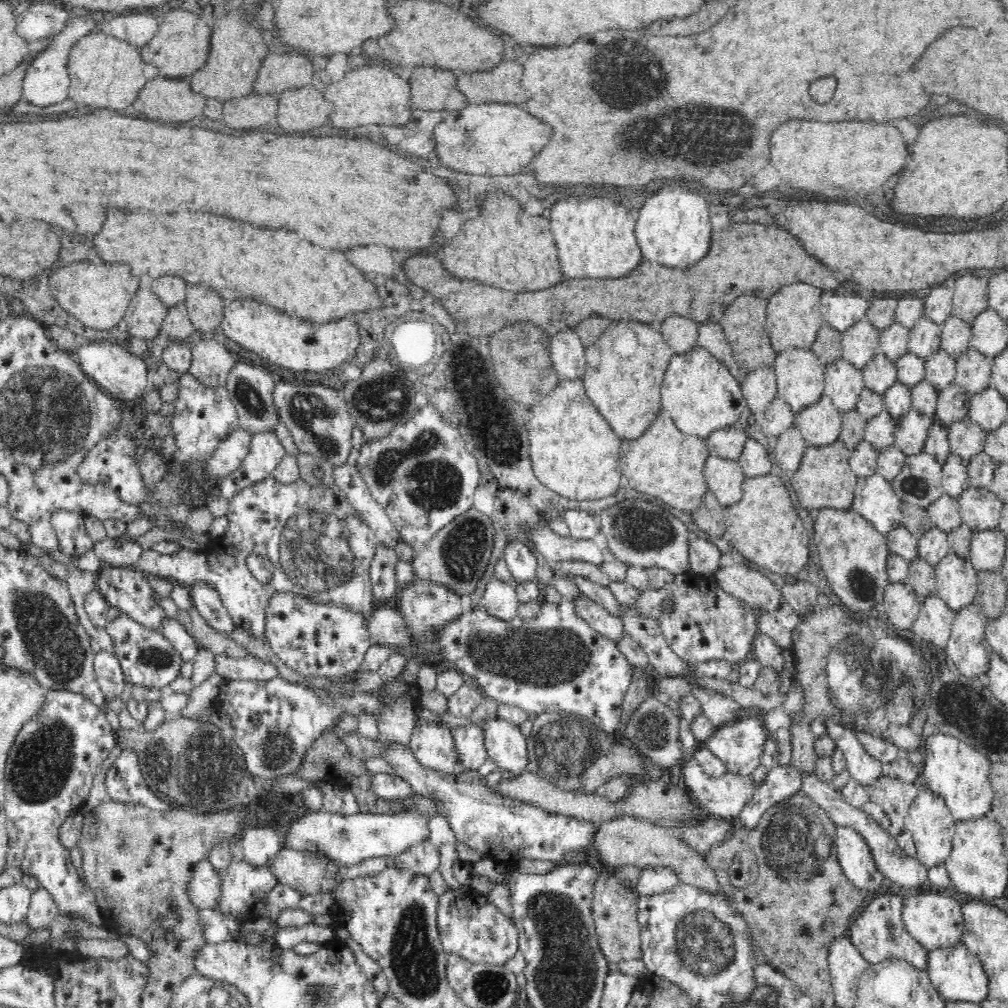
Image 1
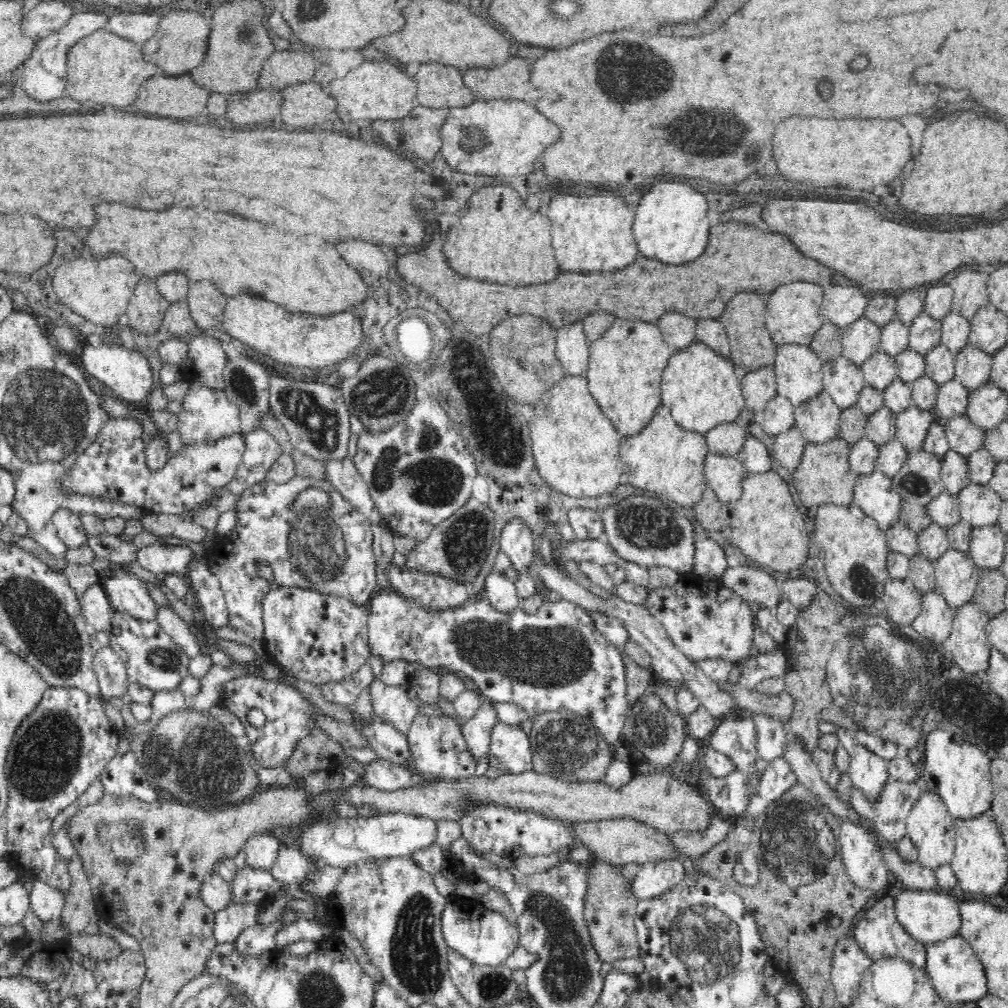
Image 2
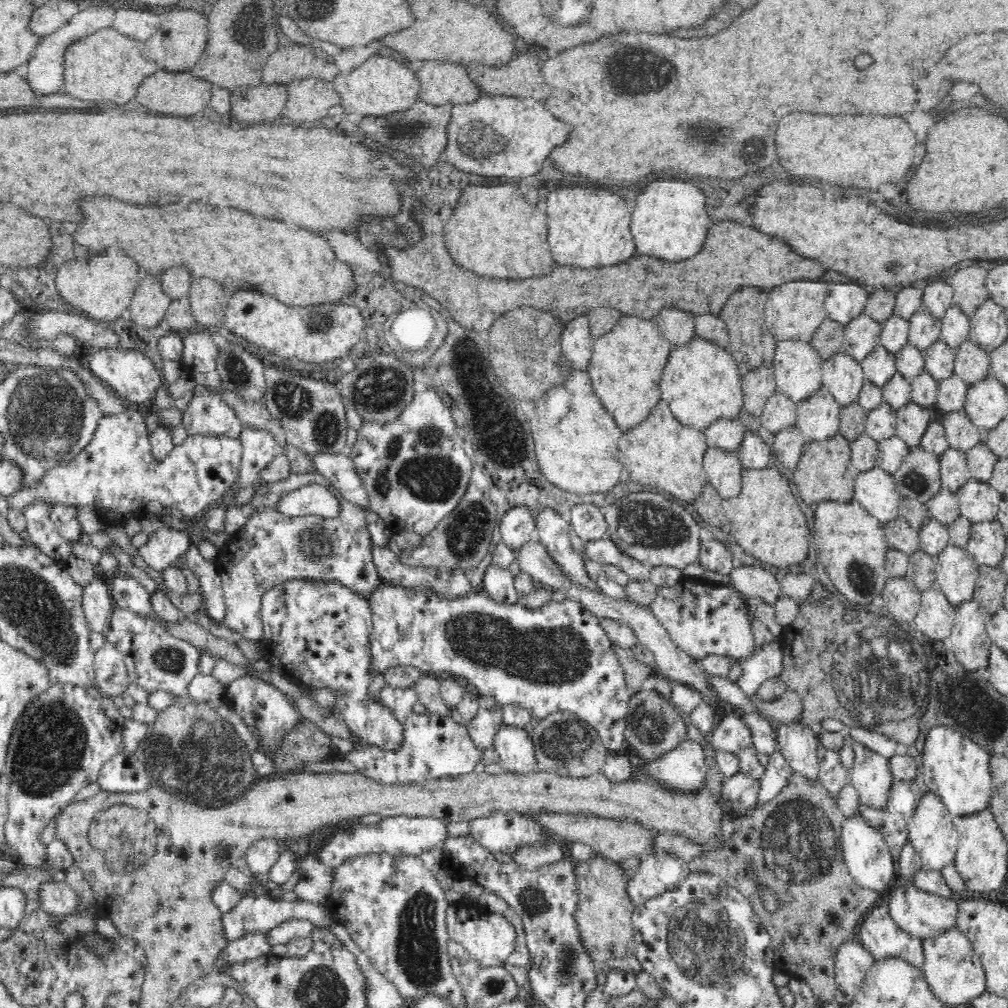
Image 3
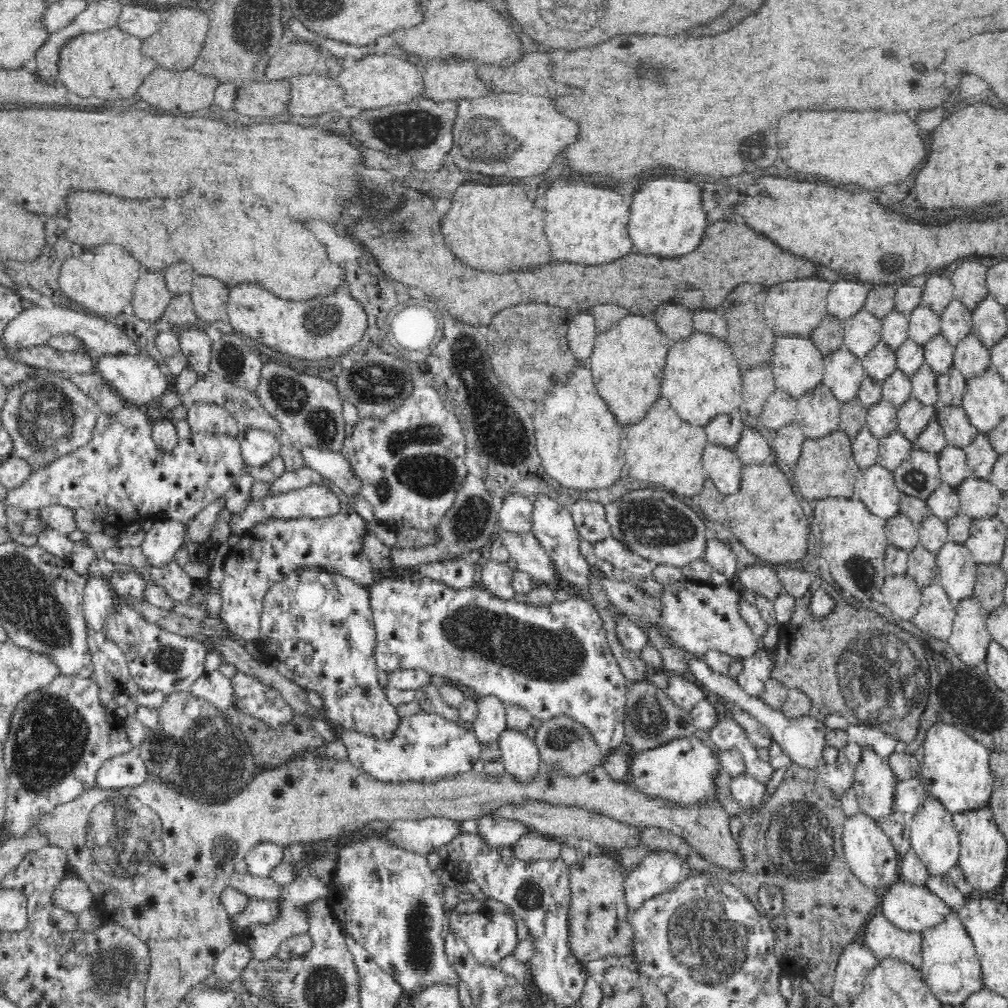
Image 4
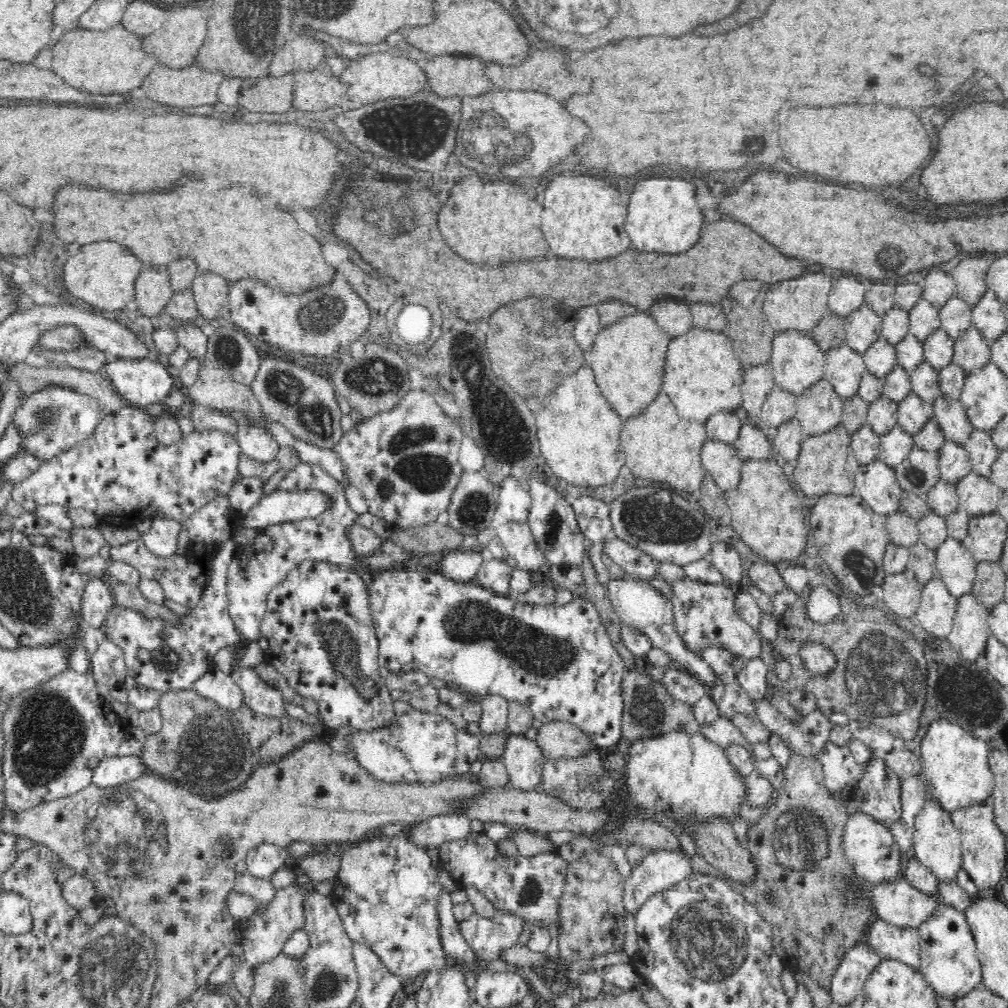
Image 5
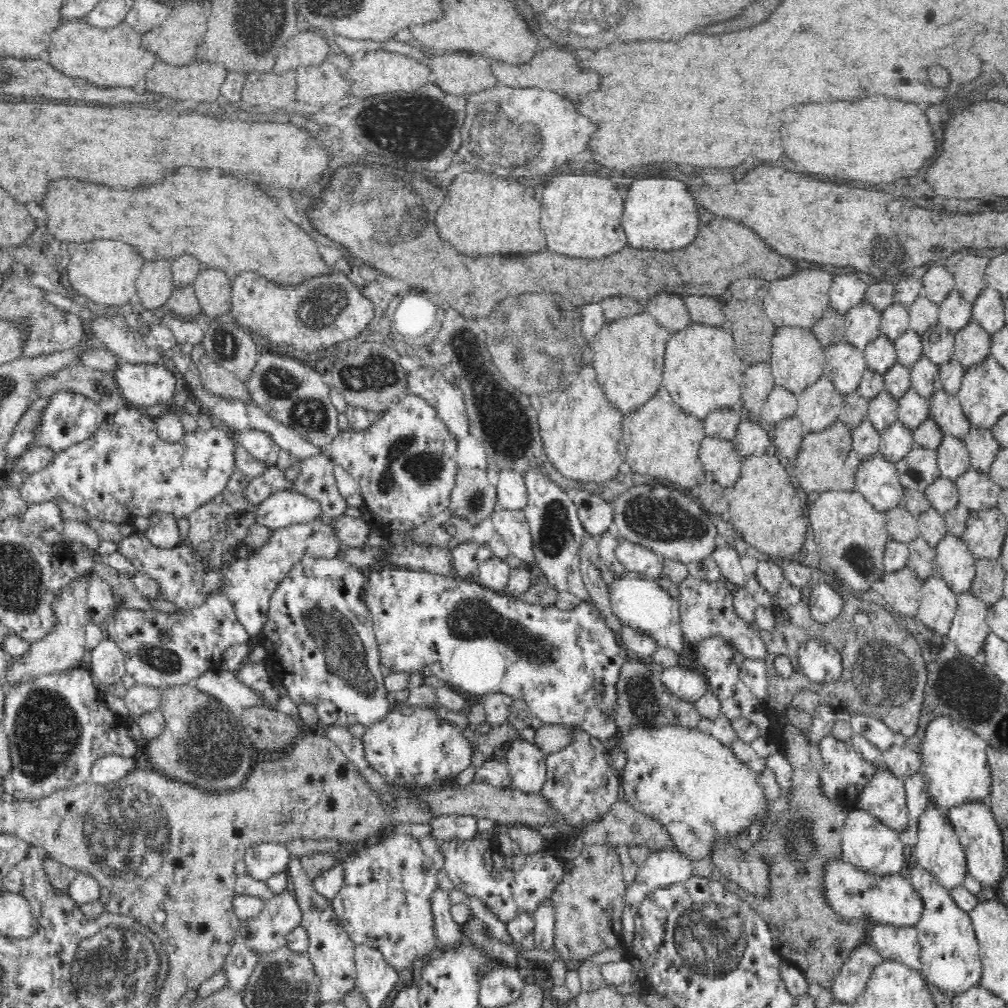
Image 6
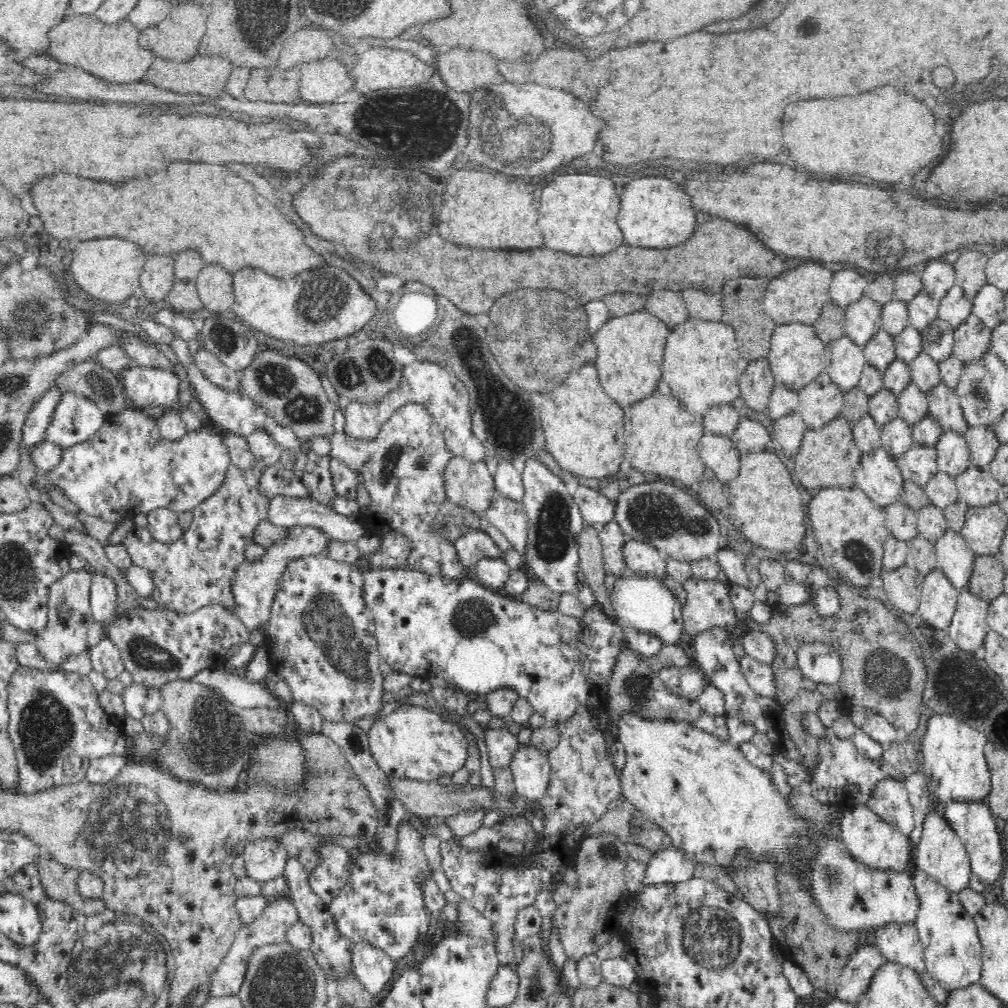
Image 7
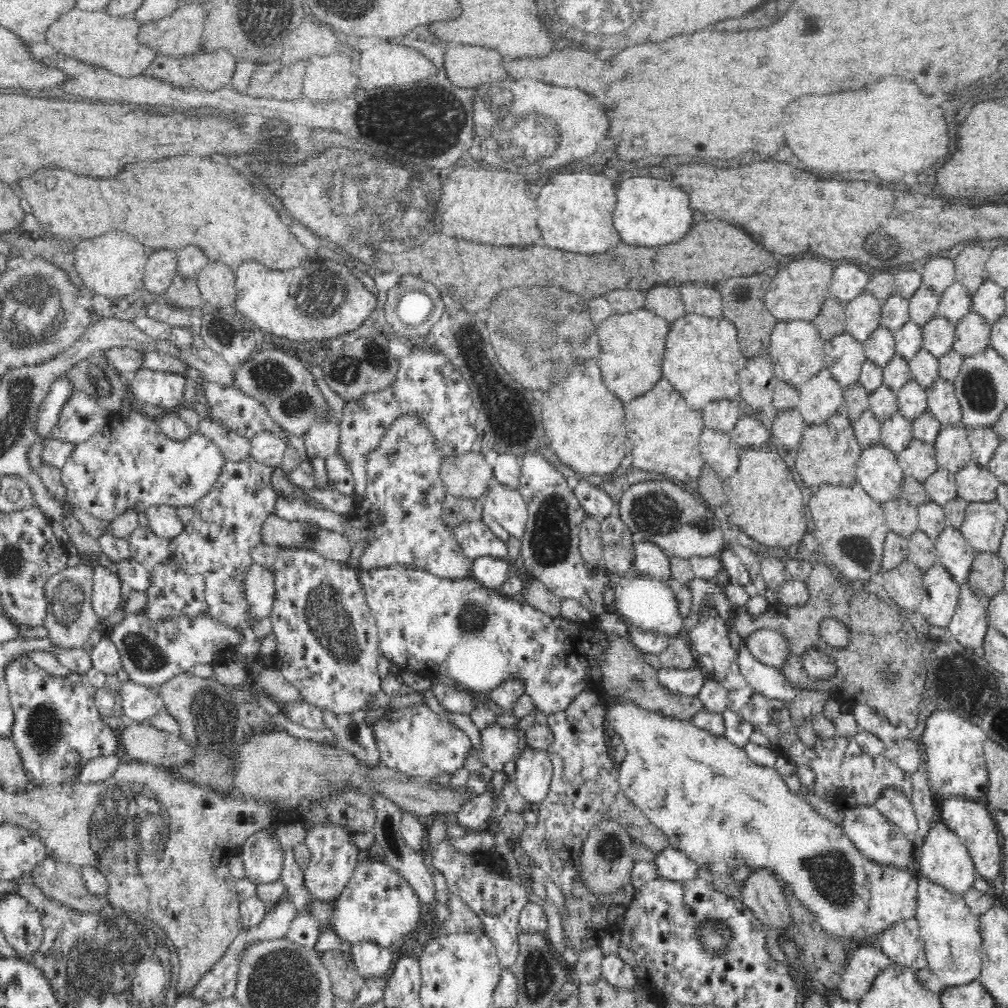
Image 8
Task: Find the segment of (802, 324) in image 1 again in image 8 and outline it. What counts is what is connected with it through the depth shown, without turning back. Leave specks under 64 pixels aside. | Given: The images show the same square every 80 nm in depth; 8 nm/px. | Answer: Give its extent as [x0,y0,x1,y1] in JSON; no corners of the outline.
[764,256,832,321]

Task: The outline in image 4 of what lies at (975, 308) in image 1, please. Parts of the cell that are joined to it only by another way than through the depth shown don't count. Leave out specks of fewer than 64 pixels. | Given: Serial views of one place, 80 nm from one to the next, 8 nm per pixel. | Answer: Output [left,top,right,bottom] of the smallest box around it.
[952,260,989,312]

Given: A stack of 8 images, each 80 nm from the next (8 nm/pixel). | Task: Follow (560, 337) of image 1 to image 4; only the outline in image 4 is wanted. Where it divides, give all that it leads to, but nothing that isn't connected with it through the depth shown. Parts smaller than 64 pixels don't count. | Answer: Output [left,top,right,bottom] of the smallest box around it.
[567,311,596,365]

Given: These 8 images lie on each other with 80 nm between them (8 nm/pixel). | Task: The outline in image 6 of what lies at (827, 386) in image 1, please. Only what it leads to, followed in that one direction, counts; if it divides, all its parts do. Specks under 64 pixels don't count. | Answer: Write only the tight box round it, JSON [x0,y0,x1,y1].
[823,338,867,396]

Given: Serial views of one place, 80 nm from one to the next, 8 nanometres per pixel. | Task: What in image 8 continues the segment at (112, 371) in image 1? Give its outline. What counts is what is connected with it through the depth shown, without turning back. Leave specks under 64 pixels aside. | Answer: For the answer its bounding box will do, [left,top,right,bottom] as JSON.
[126,368,186,411]

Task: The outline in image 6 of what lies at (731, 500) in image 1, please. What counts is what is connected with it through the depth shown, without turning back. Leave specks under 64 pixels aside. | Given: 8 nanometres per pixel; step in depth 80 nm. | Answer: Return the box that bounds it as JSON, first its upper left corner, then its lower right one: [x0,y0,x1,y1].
[700,435,742,490]

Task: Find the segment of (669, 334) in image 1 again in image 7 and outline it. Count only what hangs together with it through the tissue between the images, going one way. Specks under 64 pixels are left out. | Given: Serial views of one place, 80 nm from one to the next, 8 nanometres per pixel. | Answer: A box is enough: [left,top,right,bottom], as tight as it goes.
[643,288,689,330]

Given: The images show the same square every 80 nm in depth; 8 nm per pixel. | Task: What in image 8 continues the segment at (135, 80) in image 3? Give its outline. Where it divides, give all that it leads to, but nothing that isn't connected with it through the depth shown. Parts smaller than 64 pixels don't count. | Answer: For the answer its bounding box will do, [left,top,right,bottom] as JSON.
[45,7,153,78]

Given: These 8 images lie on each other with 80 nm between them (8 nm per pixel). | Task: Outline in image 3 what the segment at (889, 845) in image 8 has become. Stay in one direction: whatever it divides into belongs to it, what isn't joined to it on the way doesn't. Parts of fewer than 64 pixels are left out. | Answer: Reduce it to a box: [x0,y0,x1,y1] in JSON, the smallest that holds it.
[842,812,898,894]

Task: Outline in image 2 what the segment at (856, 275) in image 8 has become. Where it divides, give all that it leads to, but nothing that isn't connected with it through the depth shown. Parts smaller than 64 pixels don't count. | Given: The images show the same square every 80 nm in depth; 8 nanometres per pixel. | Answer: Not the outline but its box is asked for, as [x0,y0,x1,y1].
[822,284,869,329]

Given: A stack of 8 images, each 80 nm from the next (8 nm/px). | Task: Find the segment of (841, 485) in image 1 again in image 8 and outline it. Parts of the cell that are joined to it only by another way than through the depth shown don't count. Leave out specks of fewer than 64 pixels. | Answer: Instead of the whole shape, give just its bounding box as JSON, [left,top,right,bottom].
[794,409,864,489]

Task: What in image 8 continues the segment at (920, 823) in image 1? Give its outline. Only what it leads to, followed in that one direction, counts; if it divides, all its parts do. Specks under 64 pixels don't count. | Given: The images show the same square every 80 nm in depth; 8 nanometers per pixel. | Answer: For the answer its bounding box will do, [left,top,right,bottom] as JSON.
[920,821,976,895]

